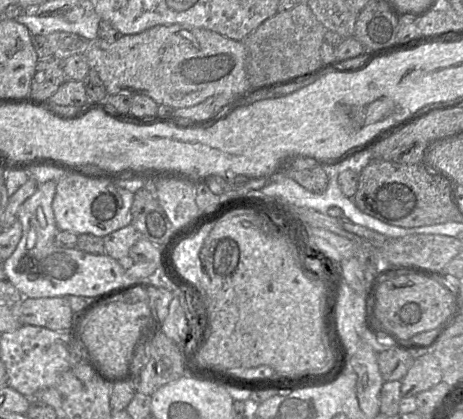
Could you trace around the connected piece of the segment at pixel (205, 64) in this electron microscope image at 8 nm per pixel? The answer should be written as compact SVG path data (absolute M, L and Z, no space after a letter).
M188 24L157 25L138 34L120 36L115 42L99 38L91 40L84 56L89 67L98 73L108 96L145 95L158 105L174 109L195 106L215 95L239 97L251 86L245 71L246 48L243 42Z

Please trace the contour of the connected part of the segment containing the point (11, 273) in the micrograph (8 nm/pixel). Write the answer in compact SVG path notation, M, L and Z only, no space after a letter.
M47 181L39 184L35 193L19 207L17 220L22 225L21 239L9 258L2 263L2 268L15 288L23 298L47 298L64 296L93 297L104 291L128 284L126 270L106 253L94 255L75 248L61 248L54 244L58 231L52 210L52 201L56 191L57 181Z

